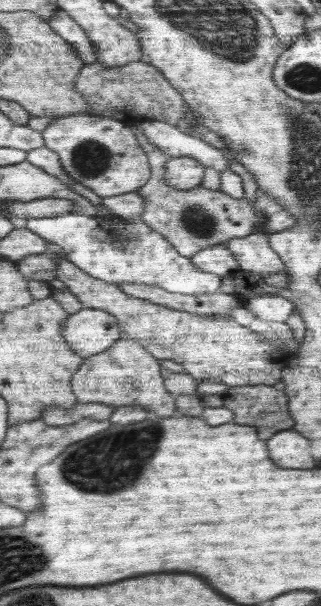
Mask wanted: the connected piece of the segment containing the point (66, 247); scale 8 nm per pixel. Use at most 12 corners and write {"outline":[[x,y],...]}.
{"outline":[[141,217],[27,218],[82,272],[179,295],[219,291]]}

